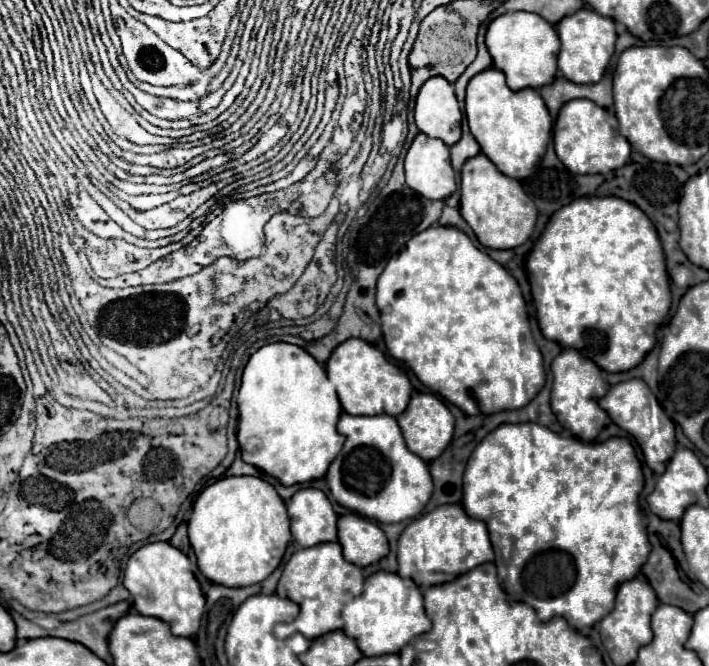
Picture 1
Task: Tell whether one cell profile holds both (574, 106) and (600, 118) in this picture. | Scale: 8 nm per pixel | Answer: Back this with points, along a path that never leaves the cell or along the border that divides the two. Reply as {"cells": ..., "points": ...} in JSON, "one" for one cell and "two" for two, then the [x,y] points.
{"cells":"one","points":[[592,120]]}

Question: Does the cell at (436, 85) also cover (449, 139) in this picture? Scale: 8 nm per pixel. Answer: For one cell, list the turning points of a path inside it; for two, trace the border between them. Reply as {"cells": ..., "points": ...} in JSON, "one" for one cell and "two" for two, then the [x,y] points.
{"cells":"one","points":[[447,137]]}

